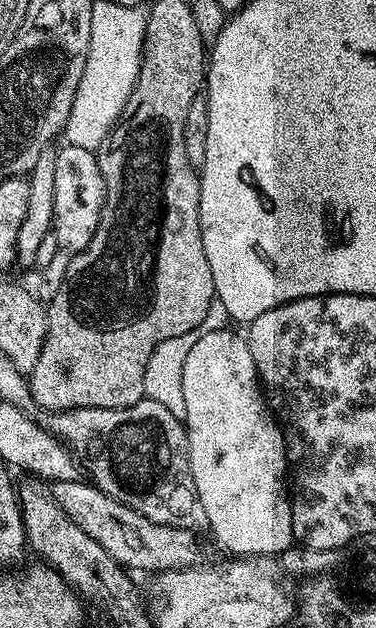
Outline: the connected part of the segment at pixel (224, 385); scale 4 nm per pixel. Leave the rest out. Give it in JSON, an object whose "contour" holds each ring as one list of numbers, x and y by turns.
{"contour":[[232,329,203,335,198,345,190,349,186,365,182,365,182,394,186,400,186,417,182,422,188,432,188,460,213,537,236,557,276,557,287,551,294,543,292,500,286,486,288,455,284,452,280,424,262,394,247,338,235,335]]}

